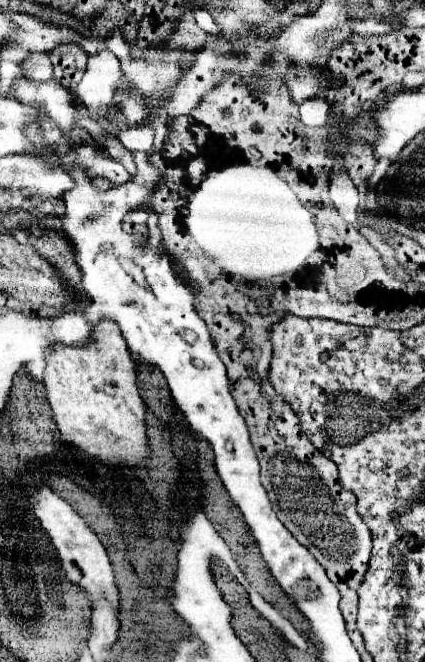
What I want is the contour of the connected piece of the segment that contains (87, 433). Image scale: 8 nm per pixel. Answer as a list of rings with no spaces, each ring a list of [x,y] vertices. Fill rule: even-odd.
[[[100,320],[92,330],[92,342],[84,346],[66,346],[60,342],[50,344],[46,354],[46,368],[44,368],[44,388],[52,408],[54,422],[58,424],[58,430],[62,432],[62,438],[66,442],[74,444],[76,448],[84,450],[86,454],[92,454],[94,458],[106,464],[138,466],[138,462],[144,456],[148,456],[144,402],[136,386],[134,360],[114,320]]]

